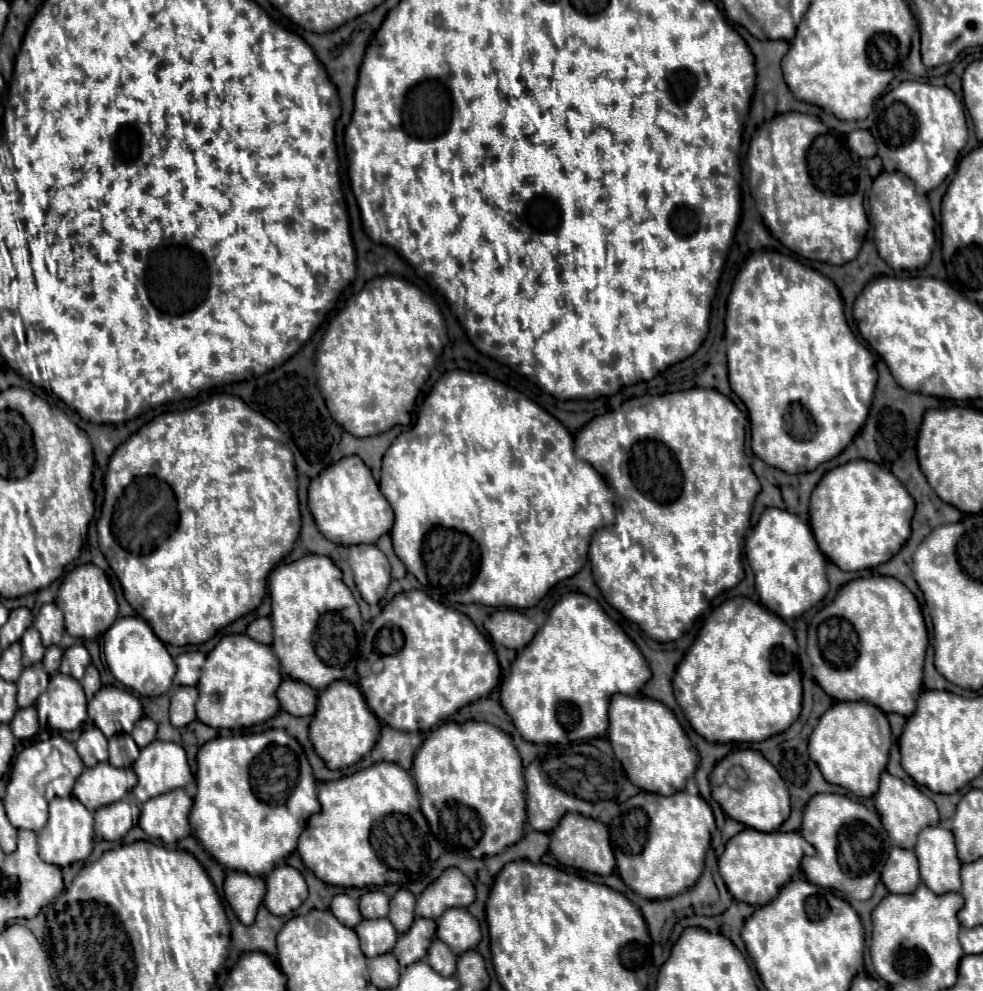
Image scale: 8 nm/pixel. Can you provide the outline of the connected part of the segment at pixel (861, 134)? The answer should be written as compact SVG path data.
M855 129L847 135L847 143L849 147L859 155L859 157L875 157L877 155L877 147L875 147L875 141L873 141L873 135L869 131L863 131L863 129Z

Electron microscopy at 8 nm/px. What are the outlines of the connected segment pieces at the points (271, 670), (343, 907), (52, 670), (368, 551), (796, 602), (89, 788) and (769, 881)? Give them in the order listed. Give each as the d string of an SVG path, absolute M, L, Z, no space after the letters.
M227 635L207 655L201 669L197 685L197 719L217 729L237 729L265 723L279 711L279 699L275 693L281 681L281 667L269 645L253 641L249 635Z
M335 895L333 903L331 903L331 913L347 927L357 927L361 923L361 913L357 909L357 901L353 901L347 895Z
M57 645L47 647L45 657L43 657L43 665L45 665L45 671L47 671L49 675L55 675L55 673L59 671L61 657L63 657L63 649L61 649L61 647L57 647Z
M353 545L349 547L349 567L361 597L369 605L377 605L379 599L385 597L391 581L387 557L375 545Z
M771 507L771 509L763 511L757 527L753 527L745 539L745 555L747 555L747 561L753 569L753 573L755 573L755 587L761 597L761 603L771 613L777 613L781 619L801 617L807 609L811 609L813 605L823 601L829 591L829 583L827 583L827 575L825 575L827 559L817 549L817 543L813 541L813 533L811 533L809 525L785 509Z
M109 763L97 765L97 769L85 769L75 783L73 795L89 809L121 801L137 785L137 777L131 769L117 769Z
M743 829L725 845L725 851L718 860L718 870L729 893L735 899L761 907L769 903L773 897L777 897L779 889L791 881L791 877L799 871L805 853L811 855L813 847L795 831L759 833L755 829Z

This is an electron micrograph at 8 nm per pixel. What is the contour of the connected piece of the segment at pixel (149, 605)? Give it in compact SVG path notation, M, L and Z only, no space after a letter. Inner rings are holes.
M225 393L213 395L208 400L190 408L189 411L159 415L149 425L141 427L135 435L131 435L121 447L117 447L117 451L113 453L113 457L109 461L109 467L107 467L105 499L103 499L101 517L97 521L99 547L101 547L107 563L111 565L111 569L117 575L117 579L119 579L119 583L123 587L125 599L153 627L157 637L161 637L161 641L171 643L171 645L205 643L219 629L231 625L233 621L237 621L243 615L257 609L261 605L263 597L265 597L269 573L277 567L277 563L281 559L285 559L293 551L299 529L301 529L301 513L299 513L299 499L297 499L297 471L295 471L293 453L289 453L289 447L285 445L285 435L277 429L277 425L273 425L273 421L269 421L261 413L253 411L243 399ZM171 533L173 533L173 537L169 537L169 541L165 541L161 547L157 547L153 553L149 553L153 549L153 543L155 543L153 539L155 537L161 539L161 535L171 535Z

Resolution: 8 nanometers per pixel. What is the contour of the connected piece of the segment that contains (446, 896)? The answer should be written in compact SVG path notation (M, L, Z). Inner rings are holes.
M449 867L417 897L417 917L439 919L449 907L469 907L475 901L475 887L461 869Z

